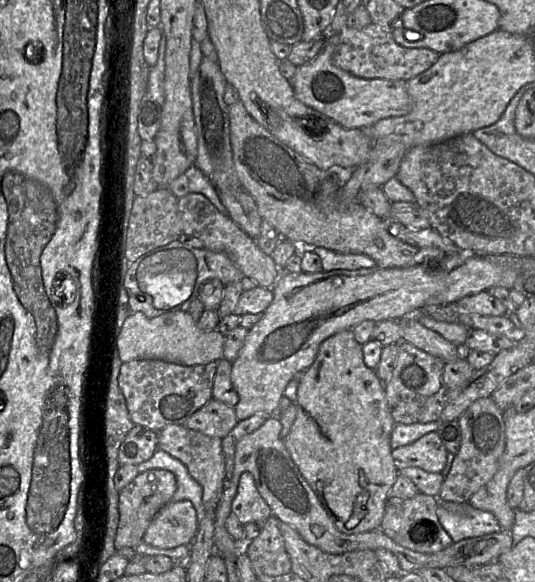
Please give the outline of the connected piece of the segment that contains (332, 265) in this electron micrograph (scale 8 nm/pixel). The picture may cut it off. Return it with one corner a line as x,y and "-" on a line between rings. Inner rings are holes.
298,246
300,250
310,249
314,251
321,259
322,271
332,270
358,270
361,268
375,267
375,261
365,254
344,254
332,251
323,247

